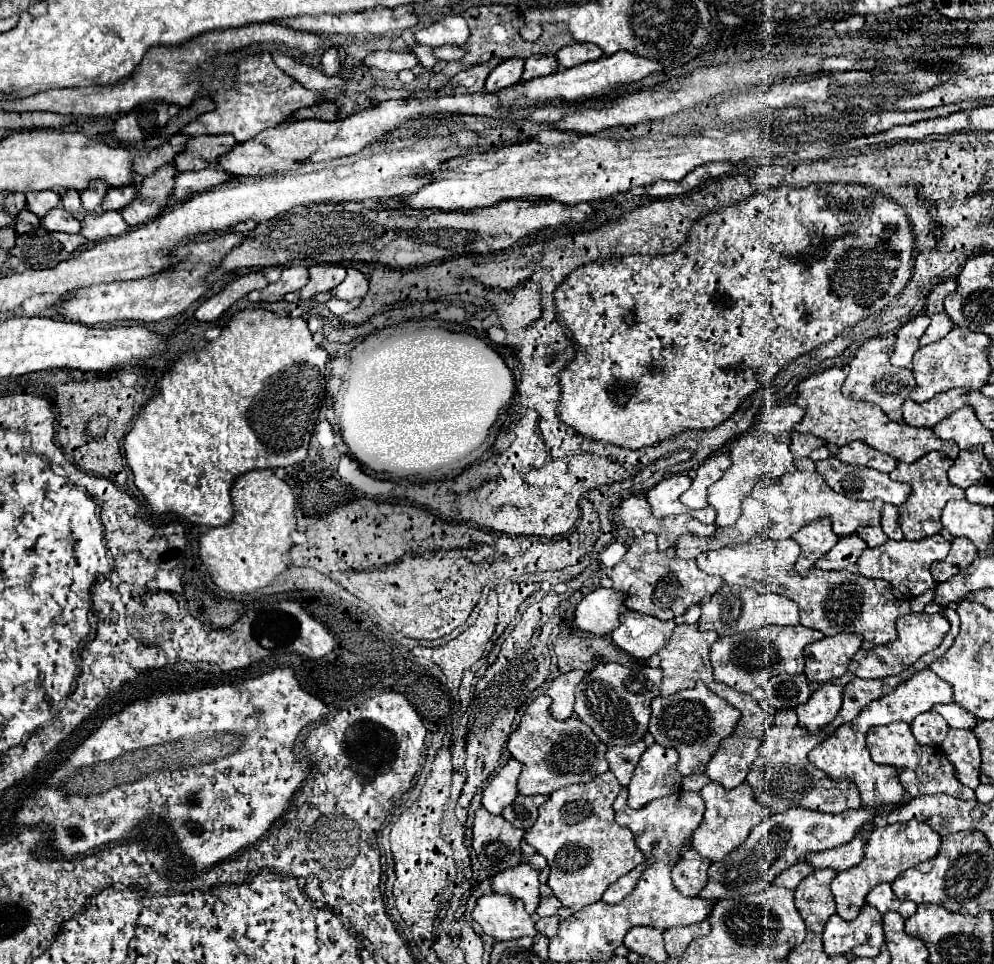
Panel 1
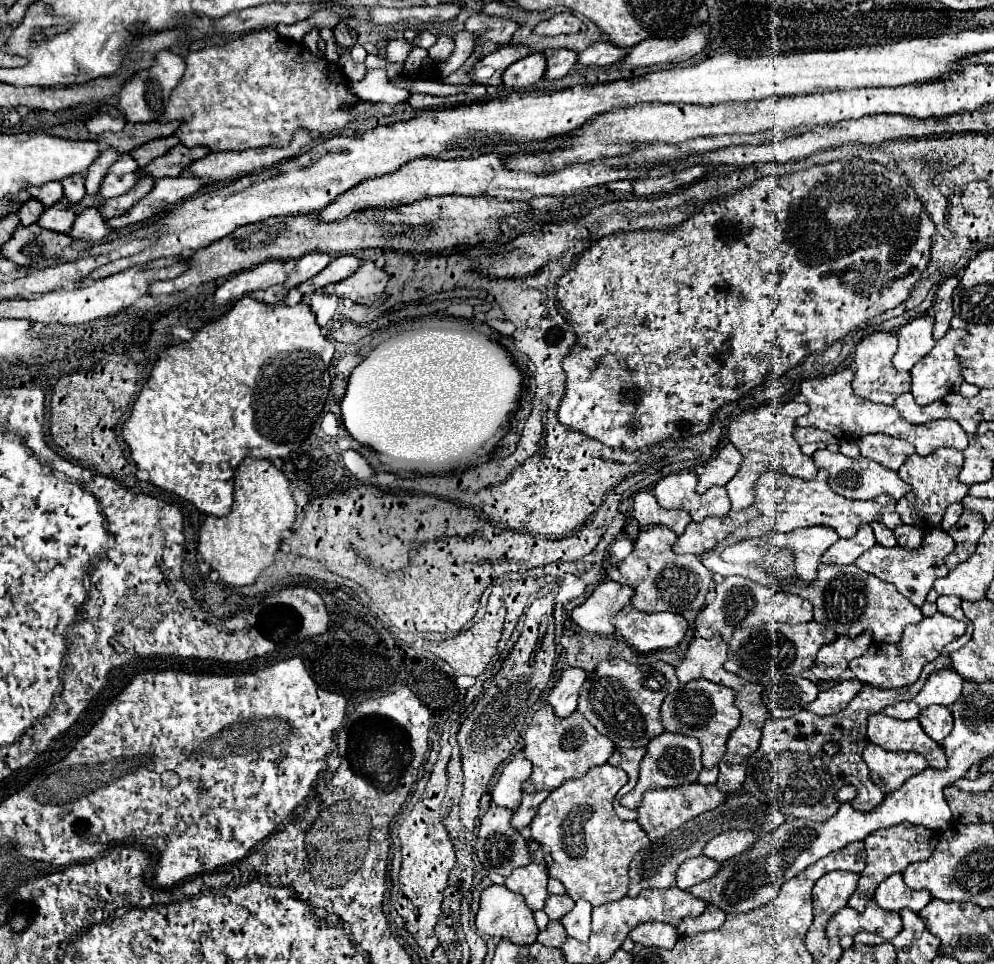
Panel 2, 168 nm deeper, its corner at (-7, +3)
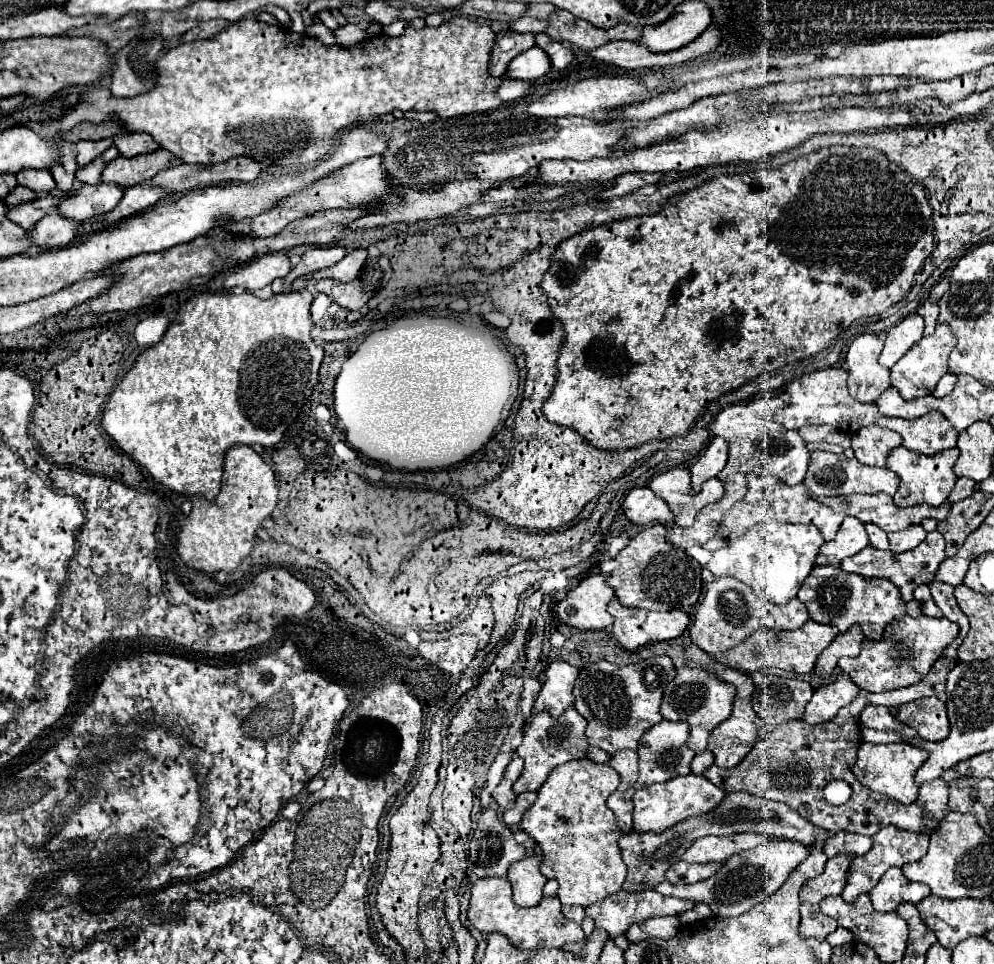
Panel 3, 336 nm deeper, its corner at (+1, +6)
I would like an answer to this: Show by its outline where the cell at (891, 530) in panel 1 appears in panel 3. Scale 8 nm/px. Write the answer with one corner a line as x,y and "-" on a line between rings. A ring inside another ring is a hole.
921,525
915,527
907,527
899,533
889,533
889,543
891,543
891,551
893,553
905,553
915,549
923,539
925,539
925,529

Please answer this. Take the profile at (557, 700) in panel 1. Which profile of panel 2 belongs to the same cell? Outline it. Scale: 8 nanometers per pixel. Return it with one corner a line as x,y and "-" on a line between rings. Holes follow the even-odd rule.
567,668
563,672
559,682
553,686
553,690
547,696
547,702
553,706
557,716
567,718
575,712
579,690
581,690
585,678
587,678
587,674
581,668

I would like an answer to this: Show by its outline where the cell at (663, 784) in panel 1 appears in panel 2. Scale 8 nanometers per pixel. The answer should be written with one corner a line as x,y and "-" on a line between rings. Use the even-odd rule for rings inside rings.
663,732
655,740
649,742
647,754
641,760
639,782
637,782
637,786
629,794
625,794
621,798
621,804
625,808
635,810
635,808
639,808
645,792
655,790
655,788
677,788
677,786
683,786
683,784
697,782
697,776
699,776
701,768
703,768
701,766
701,746
699,746
699,740
697,738

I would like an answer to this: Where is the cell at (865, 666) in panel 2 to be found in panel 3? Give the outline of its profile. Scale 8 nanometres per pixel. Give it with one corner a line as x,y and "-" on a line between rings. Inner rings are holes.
927,615
919,617
901,617
889,625
889,637
883,635
881,641
863,641
859,657
843,657
839,659
839,667
853,679
853,683
869,693
901,689
919,683
933,663
943,655
943,651
953,643
959,633
959,625
951,623
949,619
935,619

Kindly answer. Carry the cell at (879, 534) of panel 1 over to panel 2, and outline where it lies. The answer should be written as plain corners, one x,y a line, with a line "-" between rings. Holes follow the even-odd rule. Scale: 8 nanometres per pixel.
873,522
871,528
875,530
877,544
881,544
881,546
895,546
895,544
897,544
897,540
895,540
895,536
893,536
893,530
889,530
887,526
883,526
883,524
879,524
879,522

